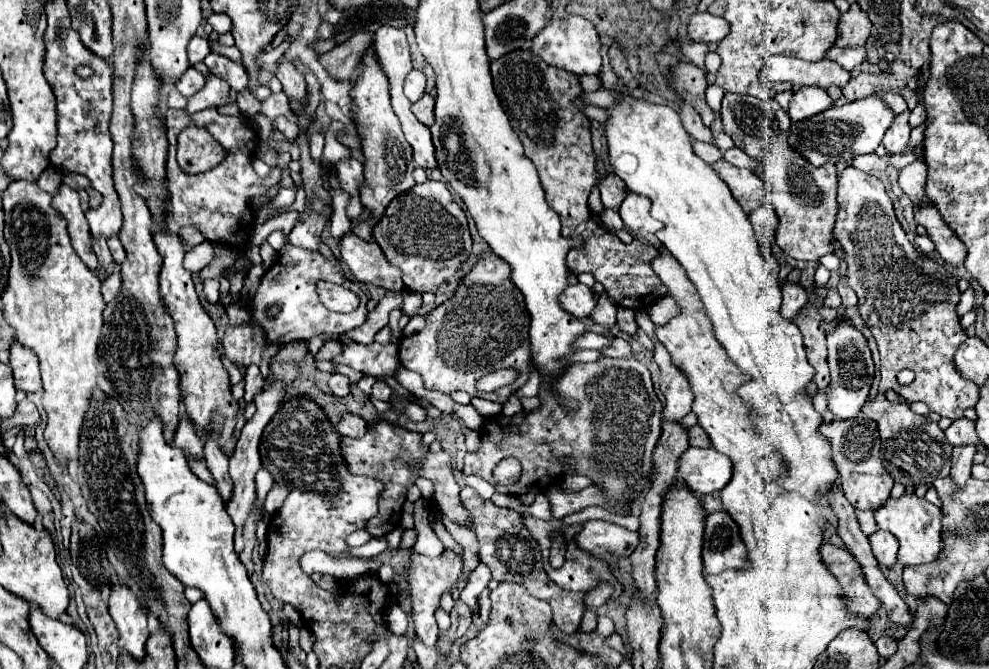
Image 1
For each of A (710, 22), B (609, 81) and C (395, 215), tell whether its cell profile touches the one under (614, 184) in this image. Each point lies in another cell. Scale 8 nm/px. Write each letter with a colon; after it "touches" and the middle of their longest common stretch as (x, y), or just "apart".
A: apart
B: apart
C: apart

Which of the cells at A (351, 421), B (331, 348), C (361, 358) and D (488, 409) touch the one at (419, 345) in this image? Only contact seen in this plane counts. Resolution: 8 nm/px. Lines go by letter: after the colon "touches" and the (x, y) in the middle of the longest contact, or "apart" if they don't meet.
A: apart
B: apart
C: touches (398, 356)
D: touches (488, 400)

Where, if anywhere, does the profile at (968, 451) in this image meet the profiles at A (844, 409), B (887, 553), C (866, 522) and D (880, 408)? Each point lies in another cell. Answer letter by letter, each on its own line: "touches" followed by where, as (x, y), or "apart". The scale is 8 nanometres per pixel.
A: apart
B: apart
C: apart
D: touches (950, 461)

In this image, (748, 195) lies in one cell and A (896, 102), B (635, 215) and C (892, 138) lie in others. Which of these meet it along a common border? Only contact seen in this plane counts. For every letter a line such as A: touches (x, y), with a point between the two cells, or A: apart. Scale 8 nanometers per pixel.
A: apart
B: apart
C: apart

